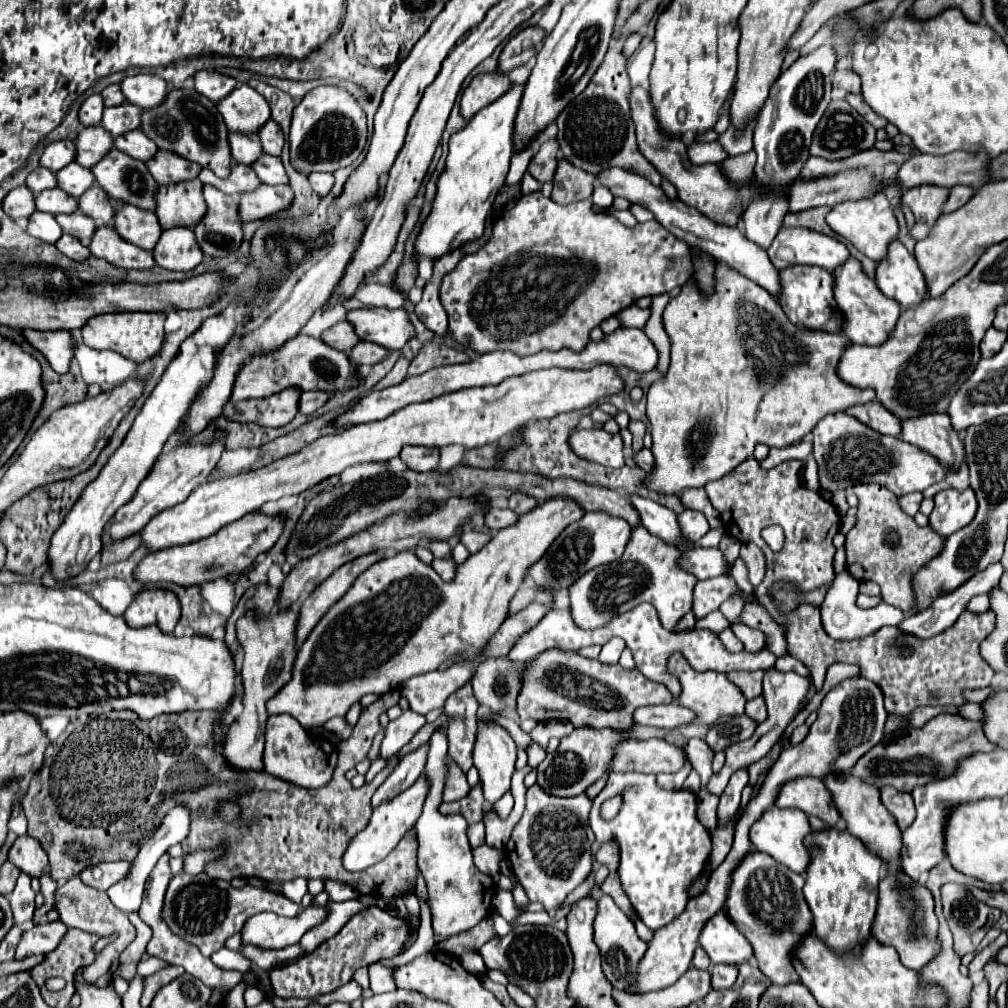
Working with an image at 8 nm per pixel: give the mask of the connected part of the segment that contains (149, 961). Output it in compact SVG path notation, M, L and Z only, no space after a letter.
M143 956L143 960L141 960L139 966L137 966L137 972L139 972L141 976L151 976L151 974L155 974L155 972L159 972L159 970L163 970L163 968L167 968L167 966L169 966L169 964L161 962L159 958Z

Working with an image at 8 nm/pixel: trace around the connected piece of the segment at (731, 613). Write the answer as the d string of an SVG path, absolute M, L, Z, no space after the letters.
M733 594L729 600L725 600L723 604L721 604L721 612L723 612L723 616L731 622L731 624L737 624L737 622L741 622L739 618L741 618L741 612L743 612L743 606L745 606L745 602L737 596L737 594Z

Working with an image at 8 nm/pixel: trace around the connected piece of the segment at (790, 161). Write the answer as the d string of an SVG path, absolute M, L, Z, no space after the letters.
M821 46L815 52L801 56L793 62L793 66L789 70L785 70L775 84L771 86L769 98L767 102L761 106L757 118L755 118L755 134L753 134L753 148L757 152L757 166L755 166L755 180L759 184L759 196L749 204L749 208L745 210L743 218L741 218L741 230L743 234L755 242L757 246L761 246L763 250L767 250L775 238L775 234L779 232L781 224L783 224L783 216L787 214L787 198L785 198L785 190L795 182L795 178L799 178L801 174L801 166L803 162L809 158L809 144L811 144L811 136L815 126L819 124L825 108L829 106L831 100L831 74L835 70L835 52L829 46Z

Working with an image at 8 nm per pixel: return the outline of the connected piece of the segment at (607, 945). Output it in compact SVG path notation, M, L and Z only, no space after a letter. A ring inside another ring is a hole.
M601 894L597 898L597 916L595 916L595 922L593 922L593 930L597 934L597 946L599 946L599 952L601 952L601 964L603 964L603 972L607 976L607 980L619 988L619 990L625 990L635 978L635 972L637 972L637 962L643 958L645 950L647 950L647 942L643 942L637 932L635 932L635 926L633 922L627 918L627 914L613 902L611 896L607 894Z

